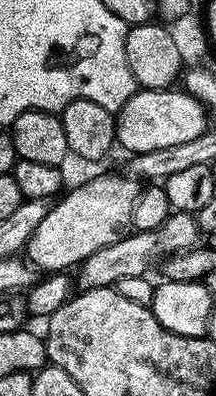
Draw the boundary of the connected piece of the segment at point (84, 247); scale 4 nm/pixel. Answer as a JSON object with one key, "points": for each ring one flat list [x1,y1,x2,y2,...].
{"points":[[121,174,98,175,95,179,72,188,70,192,67,190,47,210,44,221,40,221,36,233,32,233,24,248,25,258,29,259,39,272,69,272,88,257,92,257,96,249,104,249,104,245,112,245,112,241,120,241,131,234,134,226,132,209,136,209,140,183,129,174]]}

